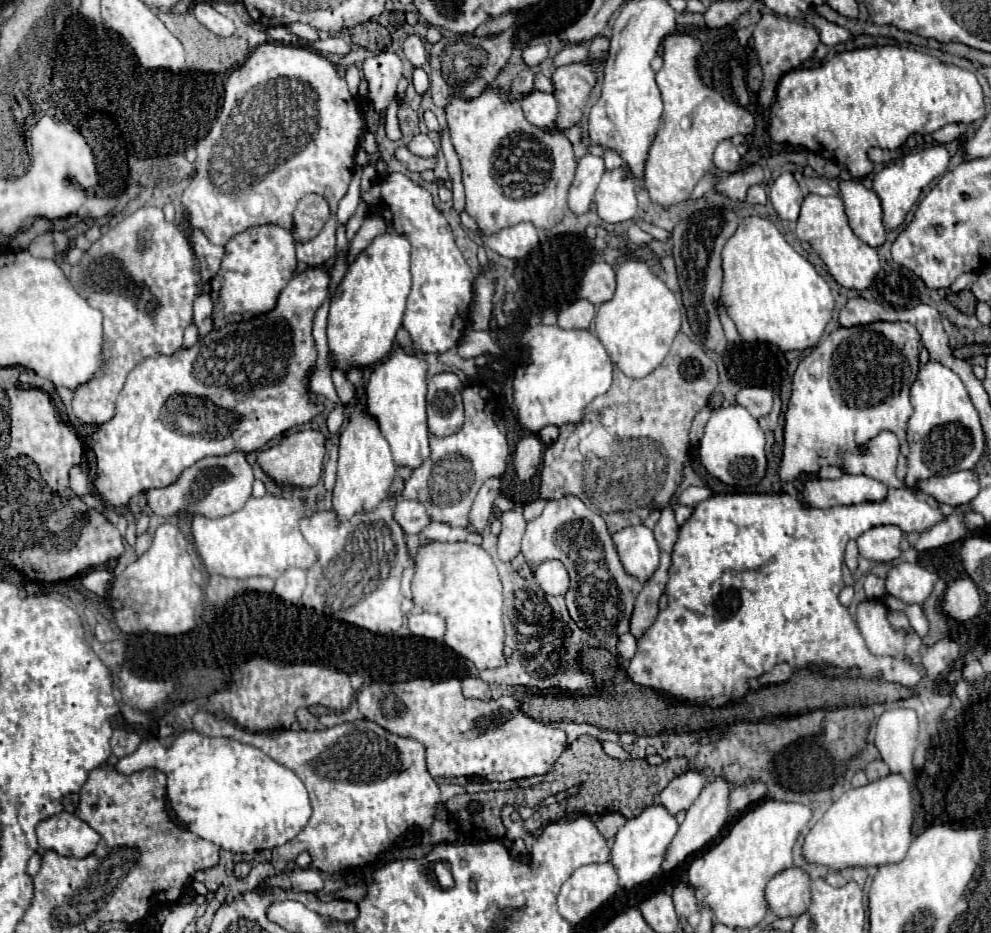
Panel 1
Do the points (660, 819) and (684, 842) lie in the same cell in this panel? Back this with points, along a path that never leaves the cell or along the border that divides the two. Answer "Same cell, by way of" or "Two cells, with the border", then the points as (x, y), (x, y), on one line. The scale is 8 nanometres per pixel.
Two cells, with the border (662, 872), (662, 864), (663, 861), (666, 860), (667, 849), (670, 849), (671, 841), (676, 837), (676, 834), (678, 834), (680, 824)

